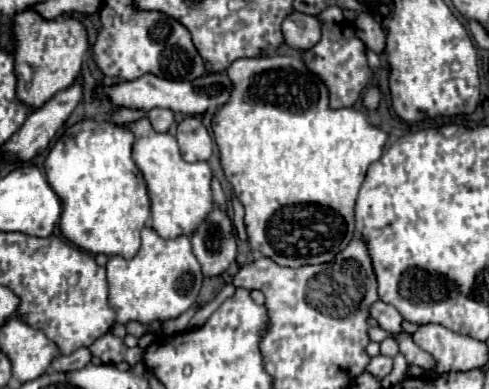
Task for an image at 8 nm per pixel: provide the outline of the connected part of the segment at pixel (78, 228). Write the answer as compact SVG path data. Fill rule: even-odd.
M80 120L58 138L44 162L50 186L62 196L62 234L92 254L134 258L140 250L140 232L150 220L150 196L132 158L134 140L126 126Z

